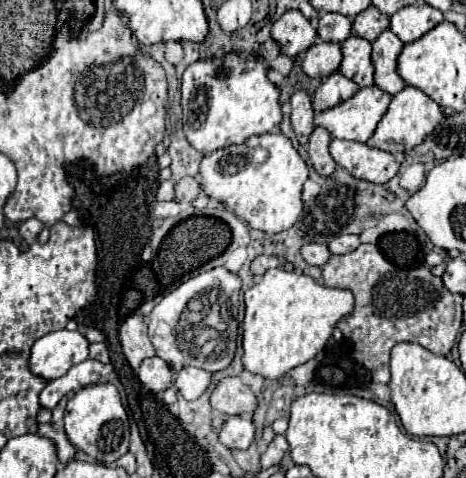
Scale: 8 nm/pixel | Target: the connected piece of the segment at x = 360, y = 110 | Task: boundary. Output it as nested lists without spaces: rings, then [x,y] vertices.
[[[376,85],[358,91],[352,99],[316,113],[314,127],[324,127],[332,139],[346,141],[368,141],[378,121],[388,109],[392,97],[376,89]]]

